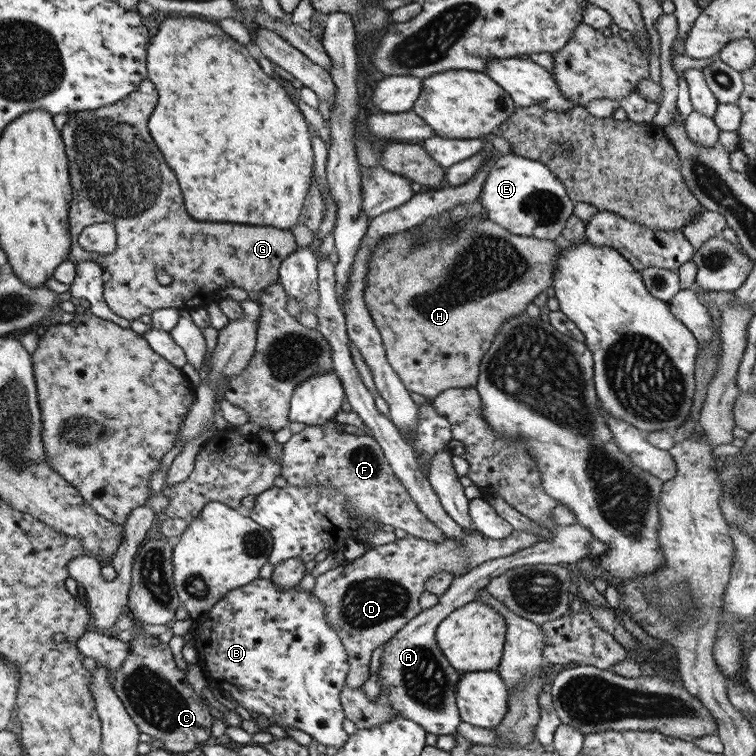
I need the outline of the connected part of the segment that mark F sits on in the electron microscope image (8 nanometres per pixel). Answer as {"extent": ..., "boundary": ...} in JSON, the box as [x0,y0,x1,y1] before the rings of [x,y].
{"extent":[280,419,441,542],"boundary":[[[334,419],[321,426],[305,426],[283,444],[280,476],[291,486],[318,484],[337,490],[345,497],[345,505],[361,520],[401,529],[406,535],[431,542],[441,542],[441,530],[429,523],[415,502],[409,498],[401,482],[394,476],[382,454],[382,448],[371,436],[349,434],[338,430]]]}

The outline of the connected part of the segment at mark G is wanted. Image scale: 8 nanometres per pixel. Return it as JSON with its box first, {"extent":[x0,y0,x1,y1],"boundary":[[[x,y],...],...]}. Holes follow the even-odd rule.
{"extent":[59,79,297,321],"boundary":[[[149,79],[141,80],[135,90],[111,106],[69,113],[67,122],[59,131],[72,188],[67,215],[71,250],[66,260],[74,264],[95,260],[104,271],[109,272],[109,279],[102,283],[104,301],[113,314],[128,321],[146,320],[148,314],[158,308],[190,310],[204,306],[213,299],[213,292],[223,286],[235,286],[255,294],[267,285],[278,282],[278,264],[297,250],[290,229],[223,222],[199,224],[185,214],[175,176],[163,162],[161,152],[153,144],[147,128],[147,119],[157,102],[155,92],[154,84]],[[95,223],[113,224],[116,245],[111,255],[95,255],[78,245],[78,234],[82,228]],[[159,270],[171,277],[169,285],[163,286],[157,282],[155,273]]]}

